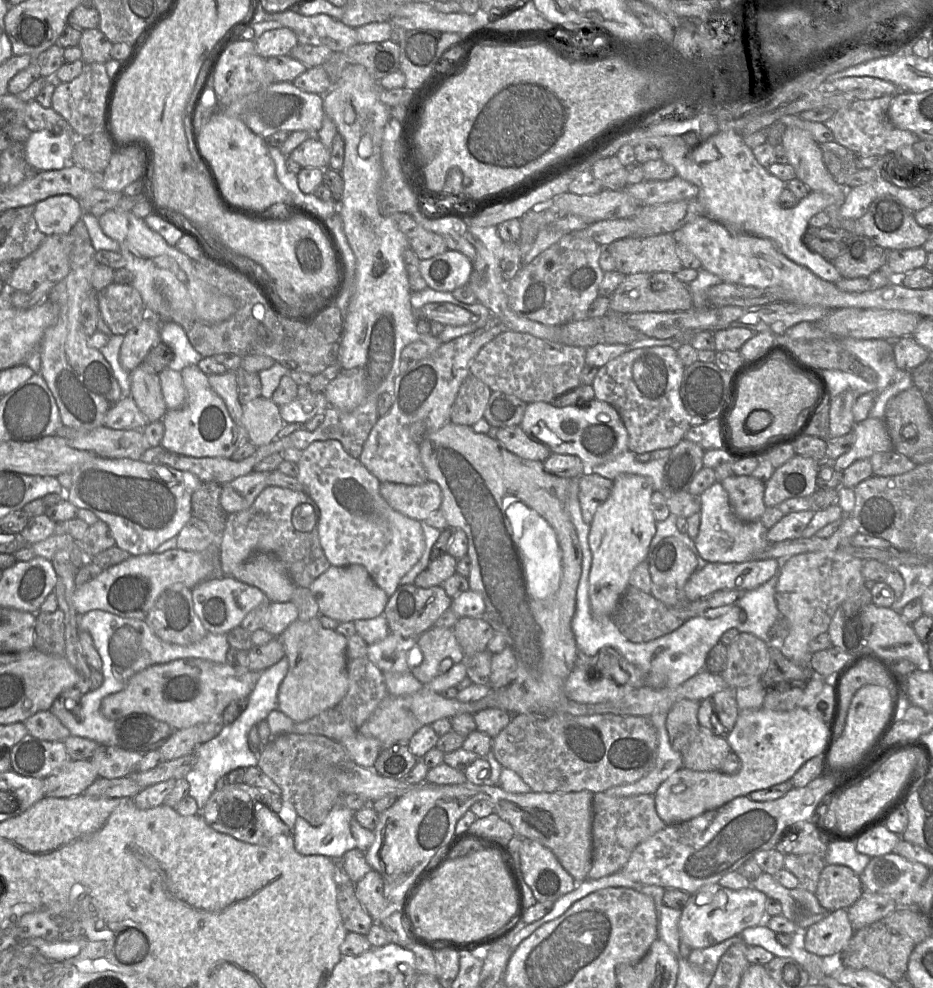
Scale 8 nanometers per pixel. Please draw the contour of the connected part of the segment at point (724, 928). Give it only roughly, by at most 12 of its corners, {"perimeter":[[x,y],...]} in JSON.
{"perimeter":[[719,883],[691,894],[680,941],[710,947],[764,922],[767,899],[752,886]]}

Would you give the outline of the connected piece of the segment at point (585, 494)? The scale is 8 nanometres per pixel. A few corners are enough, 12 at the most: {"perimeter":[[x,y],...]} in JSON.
{"perimeter":[[597,474],[579,477],[583,520],[591,524],[610,496],[613,480]]}

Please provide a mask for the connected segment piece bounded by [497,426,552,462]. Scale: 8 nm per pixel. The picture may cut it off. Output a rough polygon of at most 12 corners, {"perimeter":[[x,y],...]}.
{"perimeter":[[520,426],[499,428],[497,440],[527,460],[544,462],[552,453]]}

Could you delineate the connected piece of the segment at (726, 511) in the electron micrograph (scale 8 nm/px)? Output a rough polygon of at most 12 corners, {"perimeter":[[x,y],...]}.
{"perimeter":[[720,482],[700,495],[694,539],[706,562],[756,560],[771,544],[760,520],[733,513]]}

